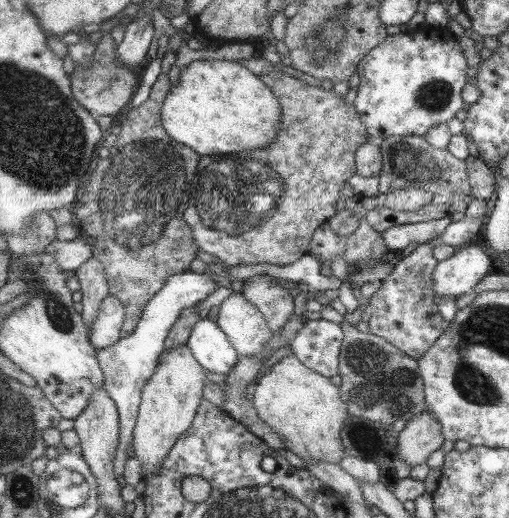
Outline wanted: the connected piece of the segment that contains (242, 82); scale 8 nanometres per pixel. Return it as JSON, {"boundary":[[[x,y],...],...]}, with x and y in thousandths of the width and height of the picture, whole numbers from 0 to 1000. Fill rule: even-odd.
{"boundary":[[[381,116],[352,137],[350,158],[324,185],[314,222],[324,257],[389,299],[458,299],[530,278],[554,218],[534,174],[475,124],[456,116]]]}

